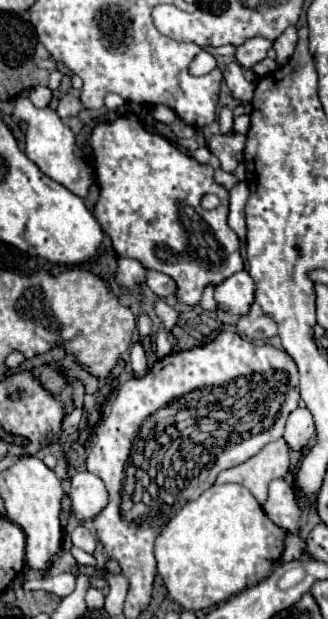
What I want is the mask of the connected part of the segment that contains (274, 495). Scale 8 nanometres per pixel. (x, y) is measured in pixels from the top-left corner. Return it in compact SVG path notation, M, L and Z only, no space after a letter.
M273 480L269 484L269 498L263 504L263 510L277 526L285 528L287 532L299 532L301 506L293 488L285 480Z

